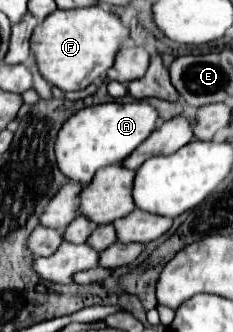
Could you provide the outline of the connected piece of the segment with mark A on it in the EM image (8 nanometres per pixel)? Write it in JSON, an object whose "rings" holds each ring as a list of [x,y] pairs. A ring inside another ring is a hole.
{"rings":[[[108,102],[108,104],[96,104],[82,108],[66,124],[62,126],[62,132],[58,132],[56,140],[56,160],[62,172],[86,186],[92,182],[94,174],[110,164],[124,162],[158,126],[158,110],[146,102]]]}

